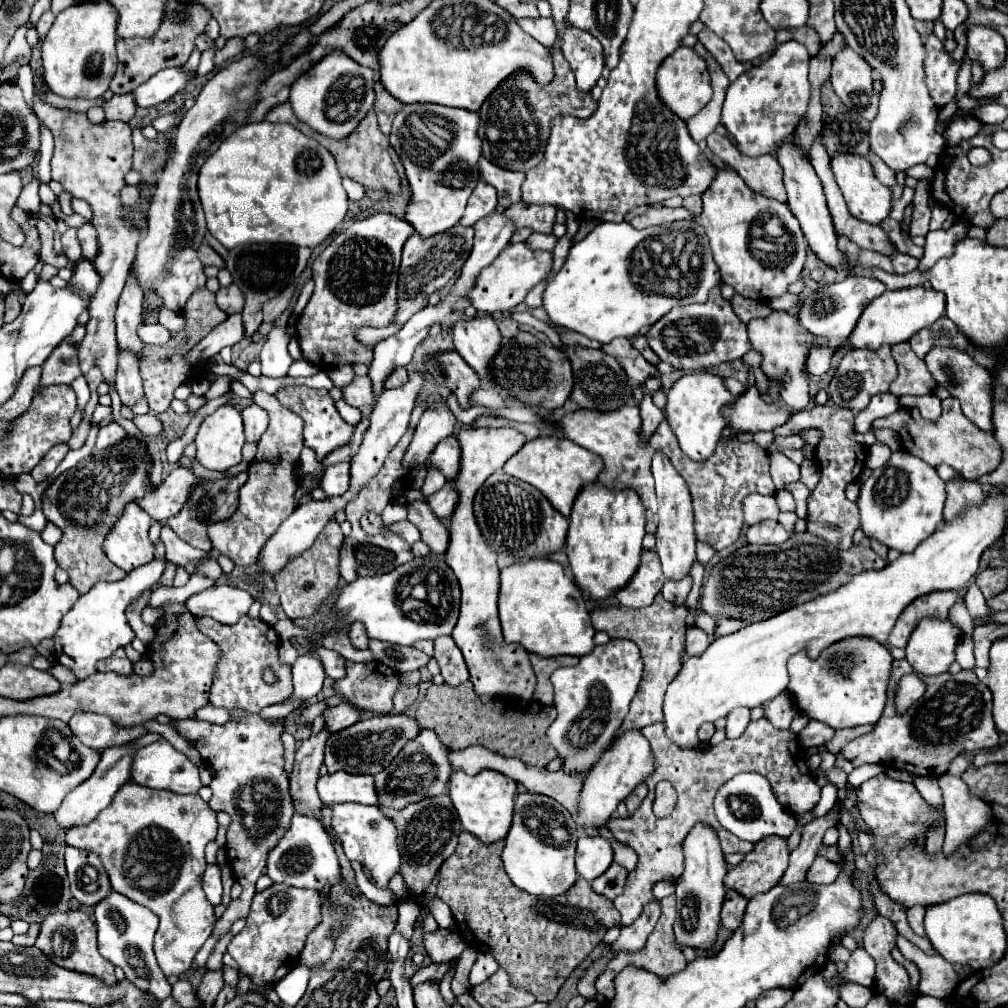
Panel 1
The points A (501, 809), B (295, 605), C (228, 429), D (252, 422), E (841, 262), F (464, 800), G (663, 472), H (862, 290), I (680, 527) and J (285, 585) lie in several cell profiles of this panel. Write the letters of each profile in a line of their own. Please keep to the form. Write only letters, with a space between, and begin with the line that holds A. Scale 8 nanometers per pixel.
A F
B J
C
D
E
G I
H

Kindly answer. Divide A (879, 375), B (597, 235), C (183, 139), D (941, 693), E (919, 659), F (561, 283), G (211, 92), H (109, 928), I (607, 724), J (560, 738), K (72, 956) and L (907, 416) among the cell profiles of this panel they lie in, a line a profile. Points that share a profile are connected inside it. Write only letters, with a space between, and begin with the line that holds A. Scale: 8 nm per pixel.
A
B F
C G
D
E
H
I J
K
L

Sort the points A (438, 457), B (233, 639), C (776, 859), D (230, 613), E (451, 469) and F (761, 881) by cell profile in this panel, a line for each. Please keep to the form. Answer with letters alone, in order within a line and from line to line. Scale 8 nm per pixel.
A E
B
C F
D

